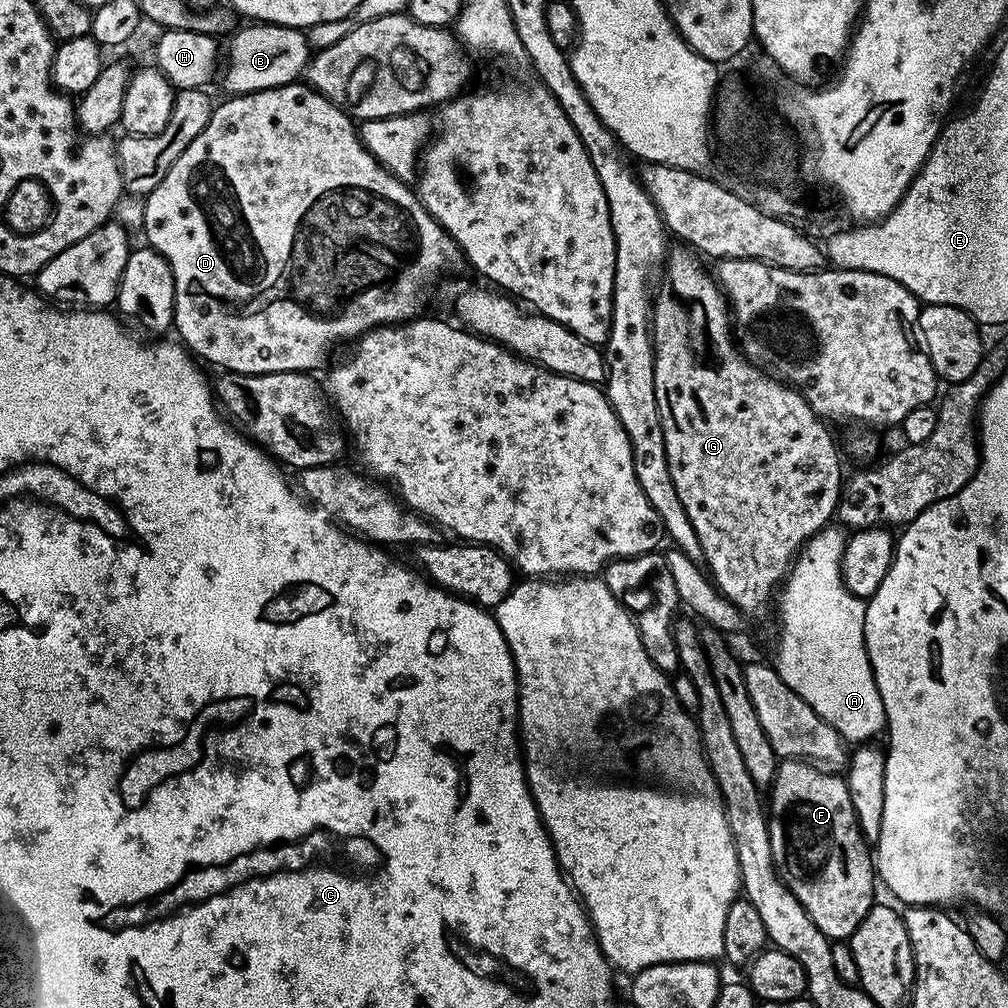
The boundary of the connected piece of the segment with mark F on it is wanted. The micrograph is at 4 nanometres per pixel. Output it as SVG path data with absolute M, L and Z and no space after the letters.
M781 759L776 766L770 795L772 797L766 800L768 834L772 861L780 881L792 891L794 898L798 898L814 926L818 926L824 936L833 942L847 941L874 903L874 856L856 820L845 777L806 760Z

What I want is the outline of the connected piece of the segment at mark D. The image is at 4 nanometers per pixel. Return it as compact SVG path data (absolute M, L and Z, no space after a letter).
M297 82L261 92L247 92L244 96L228 98L225 104L217 103L212 109L206 130L202 130L202 134L198 134L198 138L194 138L186 150L182 150L178 162L170 166L166 178L162 178L162 182L158 182L155 190L144 200L142 236L148 239L145 240L147 247L166 258L174 274L174 328L180 331L179 339L184 347L205 365L217 364L217 369L226 372L308 374L313 371L311 368L323 362L324 355L335 346L336 340L352 342L374 328L395 326L417 319L423 313L420 311L436 279L447 268L462 264L462 253L451 234L422 206L419 195L408 187L405 181L390 174L369 154L368 147L360 140L353 117L324 97L323 92L309 88L307 83Z

